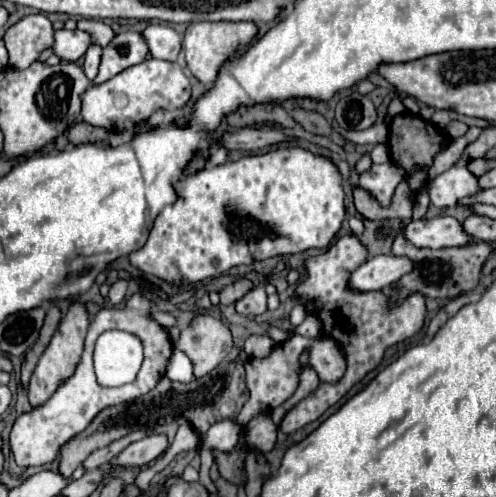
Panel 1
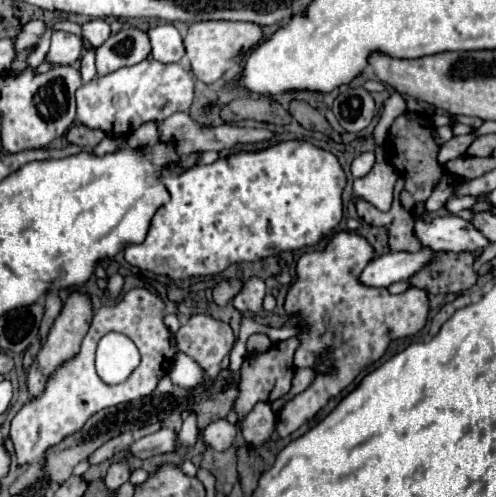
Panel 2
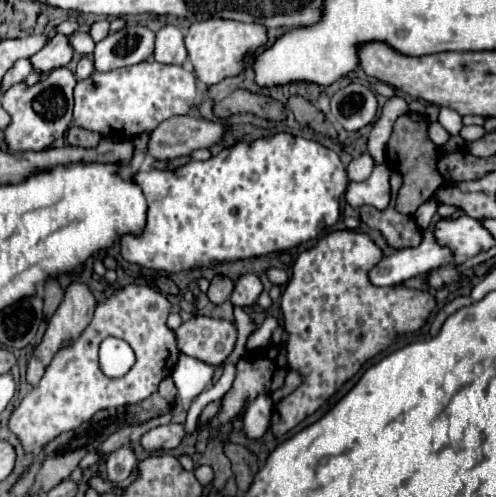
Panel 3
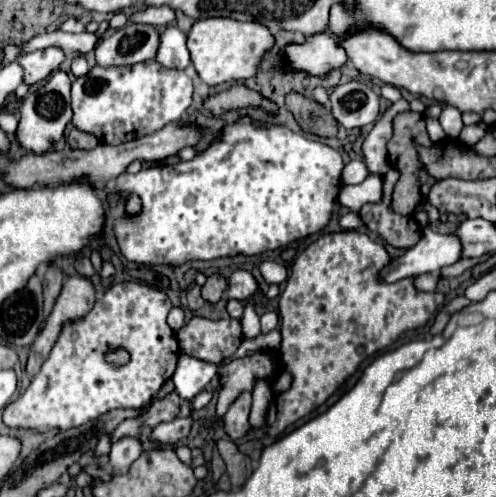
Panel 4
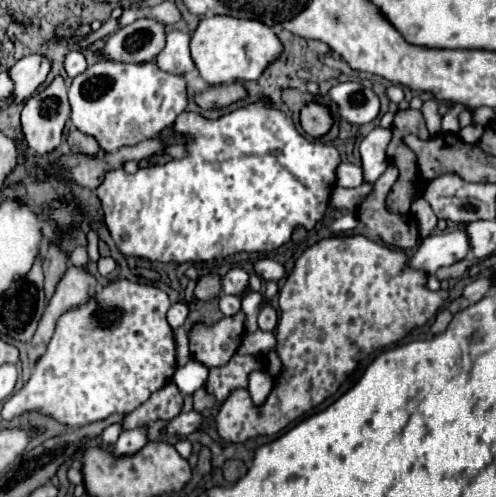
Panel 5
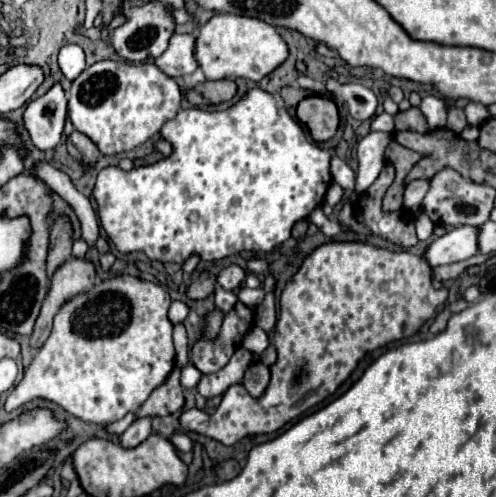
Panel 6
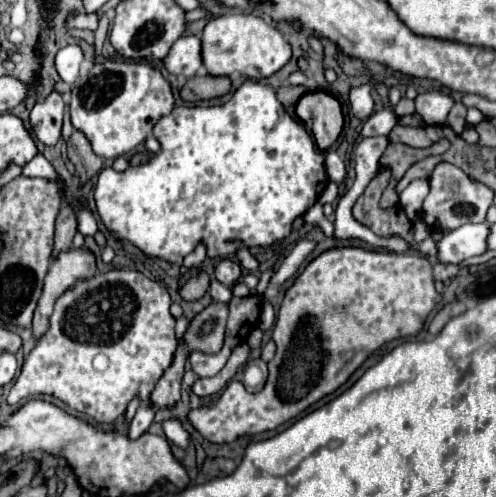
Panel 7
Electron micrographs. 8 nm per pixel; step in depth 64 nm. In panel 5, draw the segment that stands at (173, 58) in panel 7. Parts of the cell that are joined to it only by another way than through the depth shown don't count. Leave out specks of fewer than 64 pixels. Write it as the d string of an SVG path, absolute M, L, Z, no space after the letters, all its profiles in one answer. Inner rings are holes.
M168 32L166 36L166 48L158 54L156 58L156 64L168 72L168 74L186 74L186 72L192 72L196 66L194 66L194 60L190 56L190 34L184 34L184 32Z

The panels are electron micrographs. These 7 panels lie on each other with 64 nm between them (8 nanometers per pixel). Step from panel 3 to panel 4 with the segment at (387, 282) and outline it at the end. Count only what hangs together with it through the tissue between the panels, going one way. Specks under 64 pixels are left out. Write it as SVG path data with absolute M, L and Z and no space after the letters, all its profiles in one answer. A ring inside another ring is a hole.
M424 228L420 242L416 246L412 246L406 254L394 258L392 264L388 268L384 268L382 278L386 282L396 282L396 280L410 278L410 276L420 276L420 274L426 274L426 272L436 274L436 272L440 272L440 268L450 266L450 264L458 262L460 258L462 258L462 242L456 234L438 234L438 232L432 232L430 228Z

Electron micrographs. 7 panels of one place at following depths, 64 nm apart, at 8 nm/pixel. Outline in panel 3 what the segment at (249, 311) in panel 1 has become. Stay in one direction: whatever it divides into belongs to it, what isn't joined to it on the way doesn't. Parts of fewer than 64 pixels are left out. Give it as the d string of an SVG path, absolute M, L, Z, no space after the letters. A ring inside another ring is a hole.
M242 274L240 278L234 280L234 290L230 294L230 302L236 306L242 306L242 308L250 308L258 300L260 292L262 292L260 278L254 274Z

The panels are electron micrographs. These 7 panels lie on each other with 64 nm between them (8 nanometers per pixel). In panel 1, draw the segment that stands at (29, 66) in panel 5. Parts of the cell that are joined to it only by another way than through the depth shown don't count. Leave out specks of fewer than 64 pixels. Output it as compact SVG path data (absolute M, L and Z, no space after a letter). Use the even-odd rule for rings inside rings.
M54 30L52 50L62 62L76 62L90 46L90 36L82 30Z

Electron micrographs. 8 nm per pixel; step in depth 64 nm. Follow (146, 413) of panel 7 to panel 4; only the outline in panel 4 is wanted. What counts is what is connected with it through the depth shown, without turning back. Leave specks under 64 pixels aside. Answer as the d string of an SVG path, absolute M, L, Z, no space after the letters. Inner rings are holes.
M120 438L118 442L112 444L110 450L110 460L108 464L112 464L114 472L128 472L128 464L132 464L132 460L136 460L142 452L142 442L140 438Z

